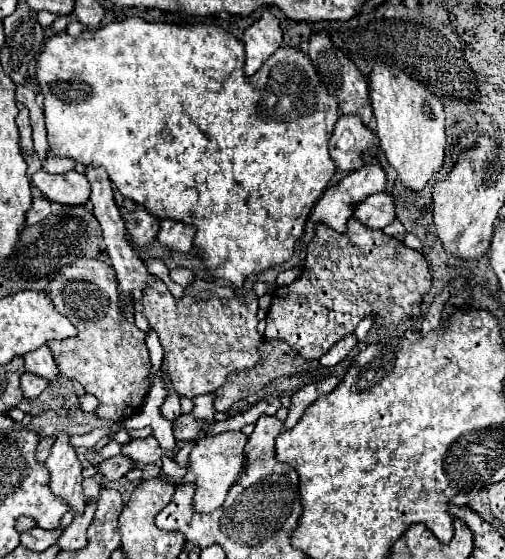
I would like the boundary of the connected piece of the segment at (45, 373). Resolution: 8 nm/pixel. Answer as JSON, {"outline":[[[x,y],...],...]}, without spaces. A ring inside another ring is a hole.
{"outline":[[[47,345],[31,351],[25,355],[25,369],[33,375],[39,375],[39,377],[45,377],[47,381],[57,381],[57,375],[59,375],[59,369],[53,361],[53,355],[49,351]]]}

